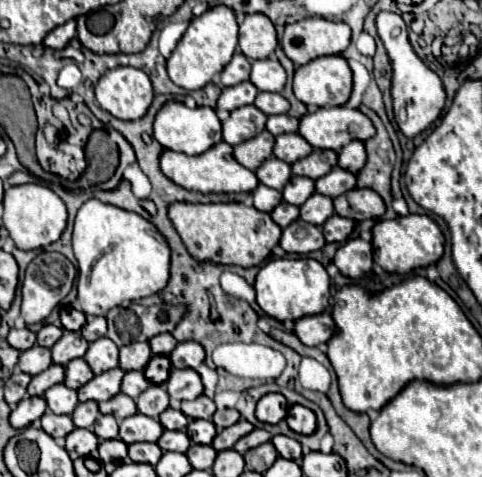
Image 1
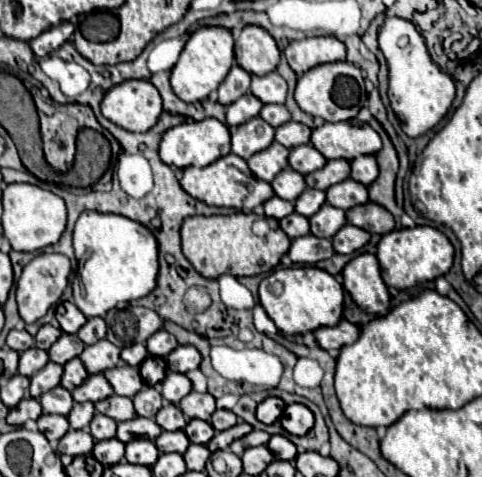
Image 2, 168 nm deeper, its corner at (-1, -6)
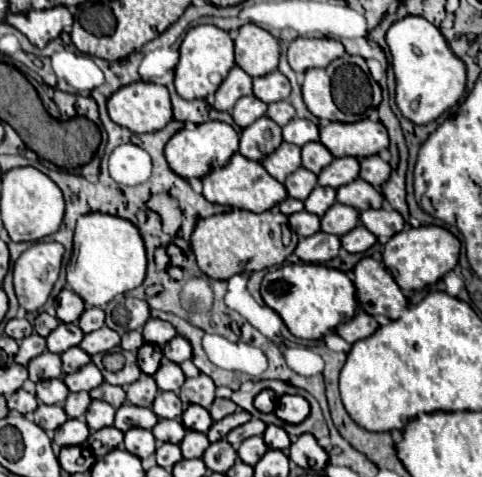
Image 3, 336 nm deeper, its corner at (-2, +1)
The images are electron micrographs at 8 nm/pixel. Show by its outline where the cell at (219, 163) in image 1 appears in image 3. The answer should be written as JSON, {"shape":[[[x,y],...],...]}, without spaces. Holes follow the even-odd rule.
{"shape":[[[235,152],[225,166],[207,172],[201,178],[201,182],[203,182],[203,196],[209,202],[243,208],[243,210],[251,210],[251,212],[265,212],[271,206],[275,206],[287,198],[287,190],[281,182],[277,182],[273,176],[269,176],[267,170],[259,162],[245,160],[245,156],[241,156],[239,152]]]}

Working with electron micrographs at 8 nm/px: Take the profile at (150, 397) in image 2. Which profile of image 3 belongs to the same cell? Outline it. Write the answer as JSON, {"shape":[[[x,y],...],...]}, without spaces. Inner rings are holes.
{"shape":[[[141,374],[141,378],[129,386],[125,386],[125,392],[127,392],[127,400],[135,406],[143,406],[143,408],[151,408],[153,406],[153,400],[159,392],[157,388],[157,382],[153,380],[153,376],[147,376],[147,374]]]}

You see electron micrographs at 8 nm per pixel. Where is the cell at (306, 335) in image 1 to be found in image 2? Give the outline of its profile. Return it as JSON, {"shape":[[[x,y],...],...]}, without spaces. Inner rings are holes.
{"shape":[[[342,319],[334,327],[320,327],[314,331],[318,343],[322,349],[340,349],[344,345],[354,343],[360,337],[360,325],[354,325],[346,319]]]}

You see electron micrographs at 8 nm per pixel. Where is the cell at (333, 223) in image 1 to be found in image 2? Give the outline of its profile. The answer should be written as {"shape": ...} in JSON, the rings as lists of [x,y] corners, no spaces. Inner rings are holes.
{"shape":[[[350,223],[344,225],[332,239],[334,243],[334,251],[336,253],[344,253],[344,255],[350,255],[354,251],[358,251],[360,247],[364,247],[370,239],[370,233],[364,231],[364,229],[358,229],[358,227],[352,227]]]}

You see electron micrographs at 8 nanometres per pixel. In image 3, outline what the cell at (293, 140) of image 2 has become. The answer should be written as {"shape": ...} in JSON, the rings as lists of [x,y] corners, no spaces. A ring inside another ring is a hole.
{"shape":[[[293,118],[289,124],[283,126],[283,140],[297,144],[297,146],[303,146],[307,142],[319,140],[319,128],[311,120]]]}

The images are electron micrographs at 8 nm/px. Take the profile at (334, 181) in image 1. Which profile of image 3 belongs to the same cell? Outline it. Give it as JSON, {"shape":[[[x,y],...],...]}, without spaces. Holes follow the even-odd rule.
{"shape":[[[357,178],[357,180],[353,180],[353,184],[345,184],[345,186],[337,188],[337,202],[353,206],[357,210],[381,208],[383,196],[369,182]]]}

